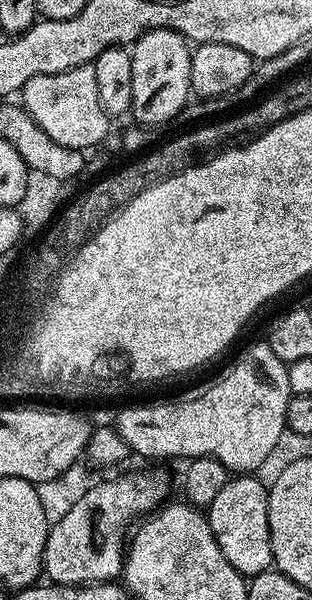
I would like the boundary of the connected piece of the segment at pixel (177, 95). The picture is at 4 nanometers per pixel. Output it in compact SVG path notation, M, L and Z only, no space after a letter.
M158 27L147 31L136 42L131 44L130 70L132 87L131 118L145 129L160 127L168 123L184 106L192 95L190 65L193 48L187 39L168 27Z

